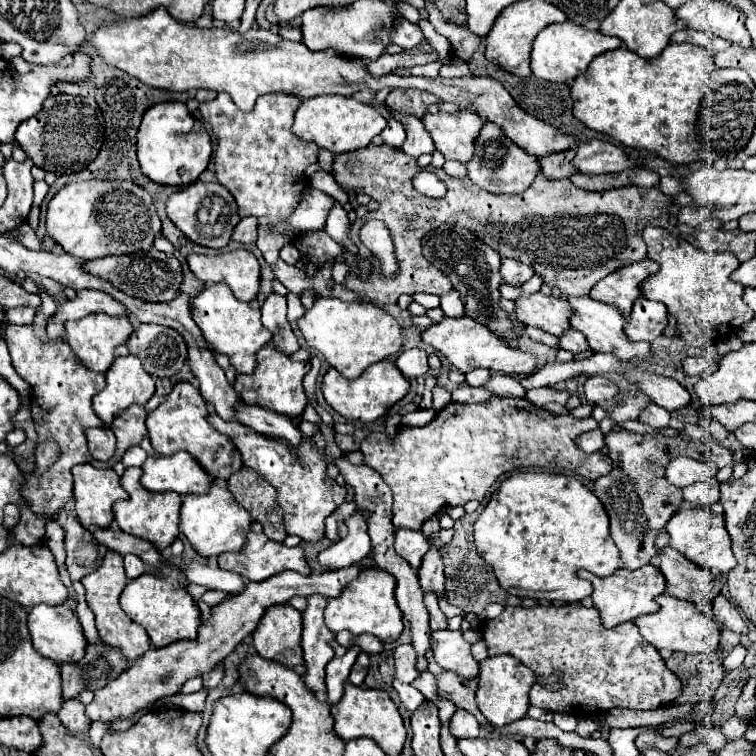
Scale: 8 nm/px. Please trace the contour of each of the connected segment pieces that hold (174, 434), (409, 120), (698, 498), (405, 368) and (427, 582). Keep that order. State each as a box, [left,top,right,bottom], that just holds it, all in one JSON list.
[[147,382,243,482],[383,104,435,158],[683,476,719,508],[395,348,429,378],[417,544,445,594]]

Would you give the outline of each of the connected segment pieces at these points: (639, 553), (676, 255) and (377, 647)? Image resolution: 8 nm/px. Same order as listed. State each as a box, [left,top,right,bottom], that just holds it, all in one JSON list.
[[593,430,733,570],[642,226,755,348],[353,634,385,654]]

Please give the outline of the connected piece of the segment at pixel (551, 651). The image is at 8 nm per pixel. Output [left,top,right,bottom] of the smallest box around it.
[481,604,681,716]

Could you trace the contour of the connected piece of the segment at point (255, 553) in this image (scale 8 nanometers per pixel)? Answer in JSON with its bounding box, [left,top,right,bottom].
[219,522,311,580]

